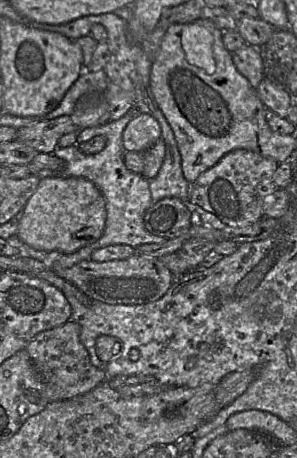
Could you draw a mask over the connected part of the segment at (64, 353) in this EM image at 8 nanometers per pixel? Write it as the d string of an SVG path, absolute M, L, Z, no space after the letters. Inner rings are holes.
M69 320L61 326L36 335L25 347L32 364L46 387L50 402L68 400L83 395L106 382L105 369L96 368L89 353L80 341L80 326Z

